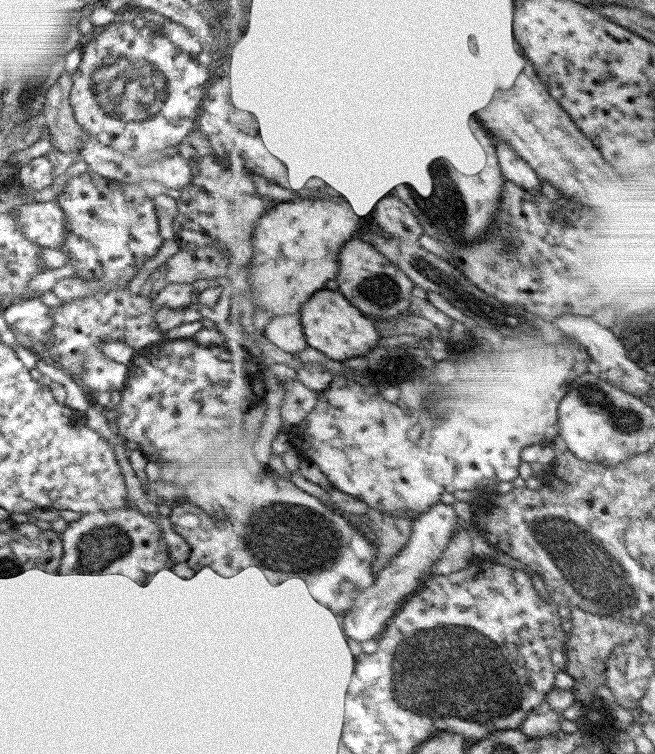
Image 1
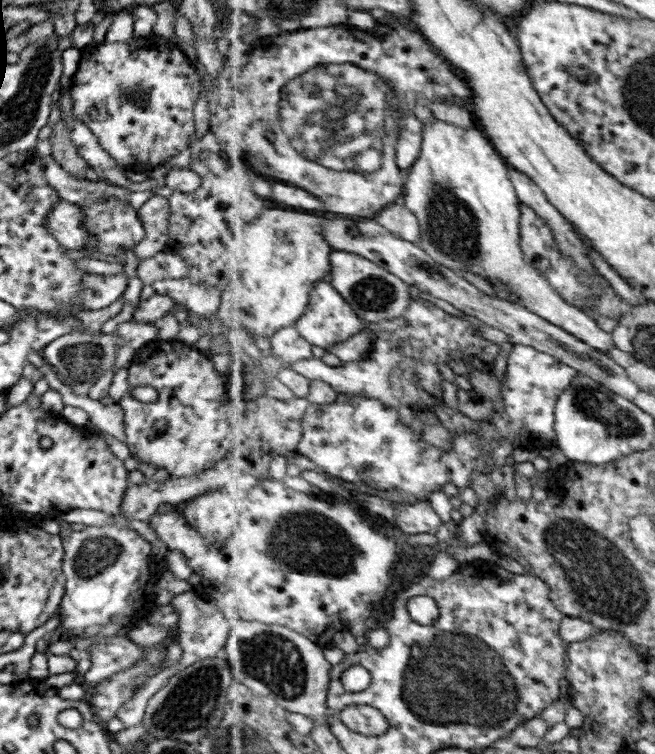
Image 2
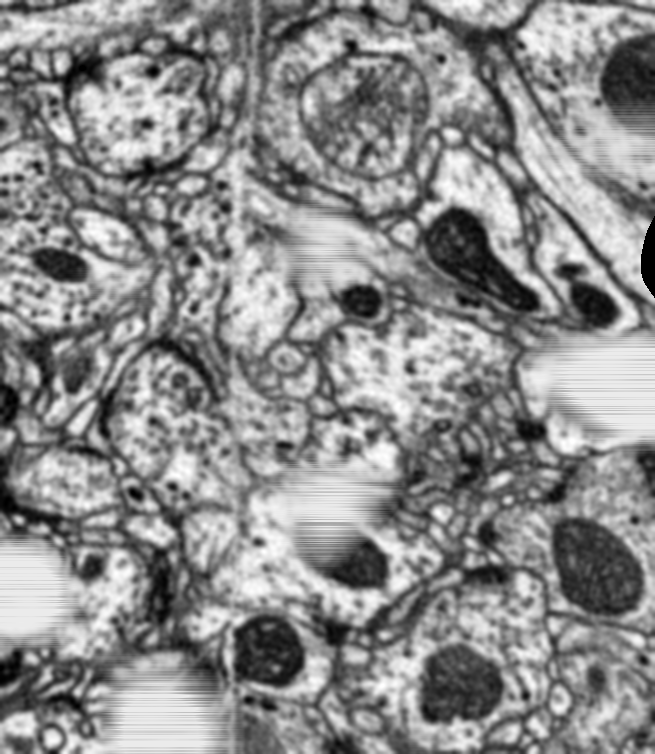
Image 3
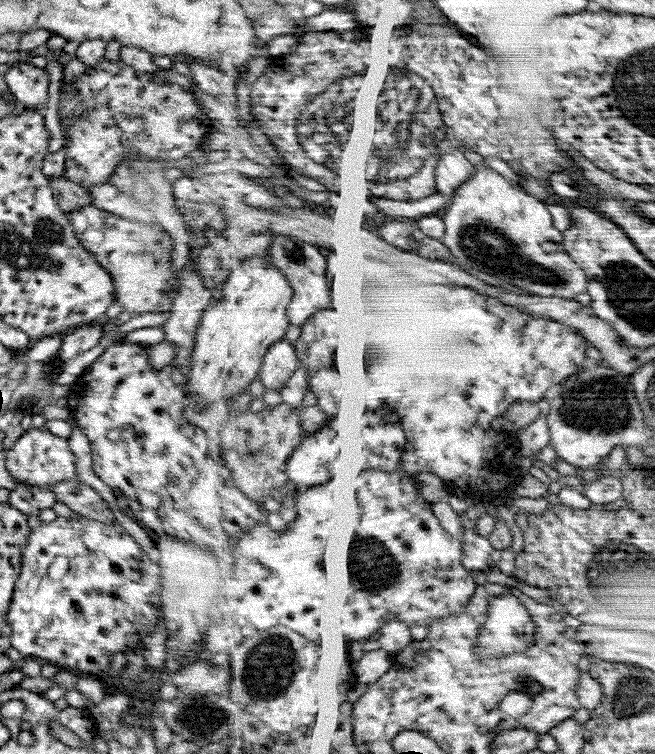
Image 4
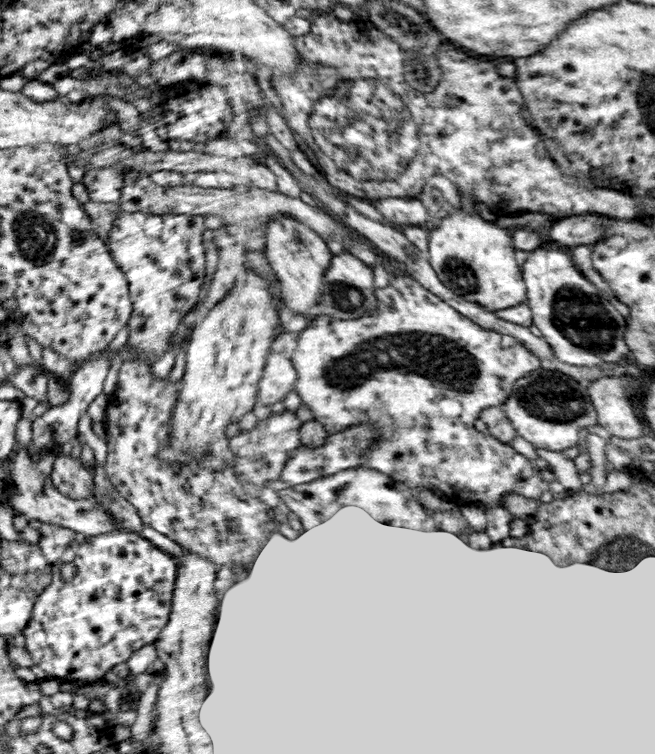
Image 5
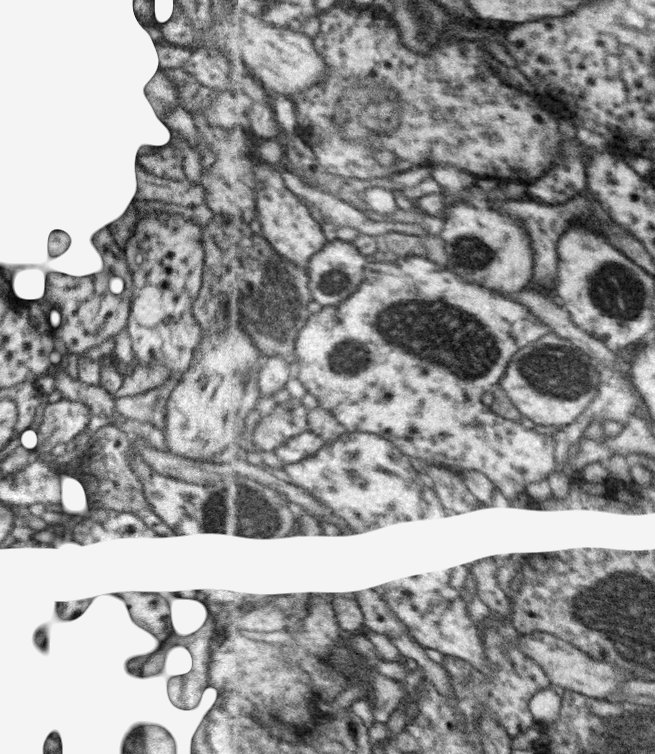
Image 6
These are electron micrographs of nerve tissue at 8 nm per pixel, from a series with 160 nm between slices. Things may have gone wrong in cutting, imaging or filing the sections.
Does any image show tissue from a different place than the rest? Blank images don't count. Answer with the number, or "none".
none

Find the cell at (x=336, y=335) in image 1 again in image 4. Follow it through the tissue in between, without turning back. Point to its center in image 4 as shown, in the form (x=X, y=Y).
(x=304, y=264)

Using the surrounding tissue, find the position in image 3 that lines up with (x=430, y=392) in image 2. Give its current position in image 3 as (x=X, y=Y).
(x=430, y=400)

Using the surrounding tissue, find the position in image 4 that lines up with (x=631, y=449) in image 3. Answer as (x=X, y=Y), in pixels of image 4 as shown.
(x=650, y=460)

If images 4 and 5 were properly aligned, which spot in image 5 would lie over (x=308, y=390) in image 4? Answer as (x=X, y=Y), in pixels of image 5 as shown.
(x=310, y=393)

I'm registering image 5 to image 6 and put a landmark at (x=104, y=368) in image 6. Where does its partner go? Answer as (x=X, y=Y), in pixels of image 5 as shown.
(x=88, y=382)

